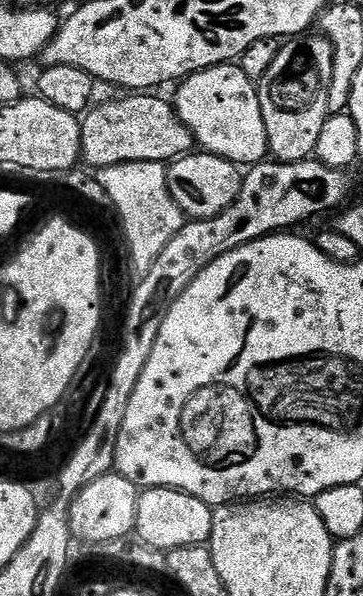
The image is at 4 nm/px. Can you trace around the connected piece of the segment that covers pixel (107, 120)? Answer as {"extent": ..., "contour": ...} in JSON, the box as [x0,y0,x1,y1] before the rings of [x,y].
{"extent":[82,93,195,169],"contour":[[[126,93],[123,99],[114,99],[111,103],[91,106],[85,112],[82,124],[82,159],[90,162],[94,169],[111,167],[113,163],[160,163],[169,164],[181,159],[195,150],[194,134],[180,121],[173,102],[164,100],[158,93]]]}

